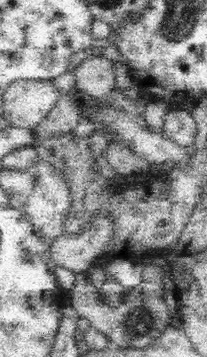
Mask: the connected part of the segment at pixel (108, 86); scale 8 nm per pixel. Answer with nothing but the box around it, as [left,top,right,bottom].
[74,57,115,99]

